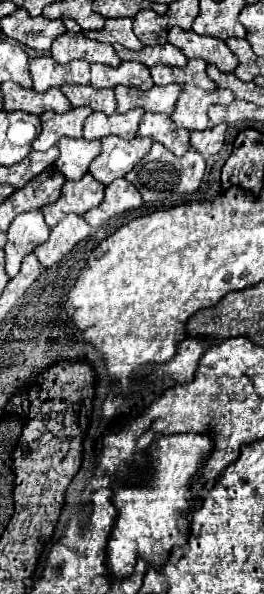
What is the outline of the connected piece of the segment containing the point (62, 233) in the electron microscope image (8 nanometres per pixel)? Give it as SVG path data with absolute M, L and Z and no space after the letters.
M76 214L64 216L60 224L56 224L50 232L50 238L40 244L34 254L38 256L40 264L50 268L52 264L60 262L80 240L84 240L90 234L90 224Z

